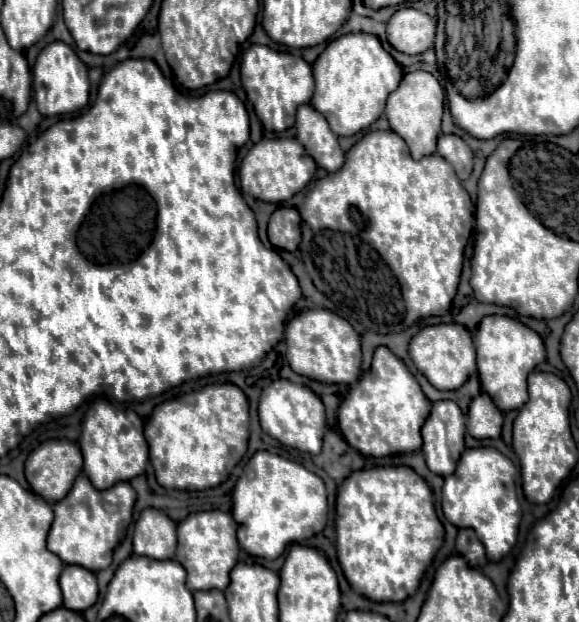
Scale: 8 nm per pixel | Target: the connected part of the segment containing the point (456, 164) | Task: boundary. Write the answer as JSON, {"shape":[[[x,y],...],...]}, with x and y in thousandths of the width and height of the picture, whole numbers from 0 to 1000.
{"shape":[[[762,215],[755,225],[755,248],[786,270],[796,293],[810,286],[817,273],[817,244],[793,219]]]}

